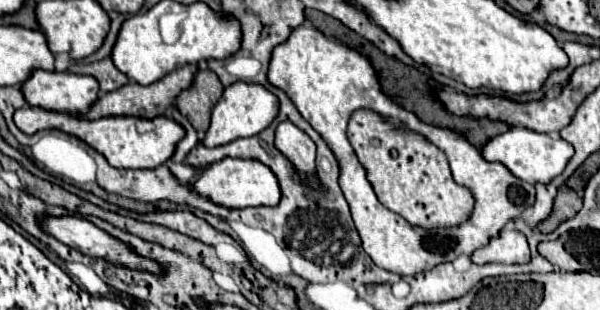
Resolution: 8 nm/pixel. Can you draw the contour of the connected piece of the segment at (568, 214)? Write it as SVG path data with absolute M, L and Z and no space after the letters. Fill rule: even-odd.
M559 189L557 193L557 201L553 207L553 213L541 223L543 229L551 229L555 231L559 227L559 223L575 217L575 213L583 207L583 199L573 191L573 189Z

